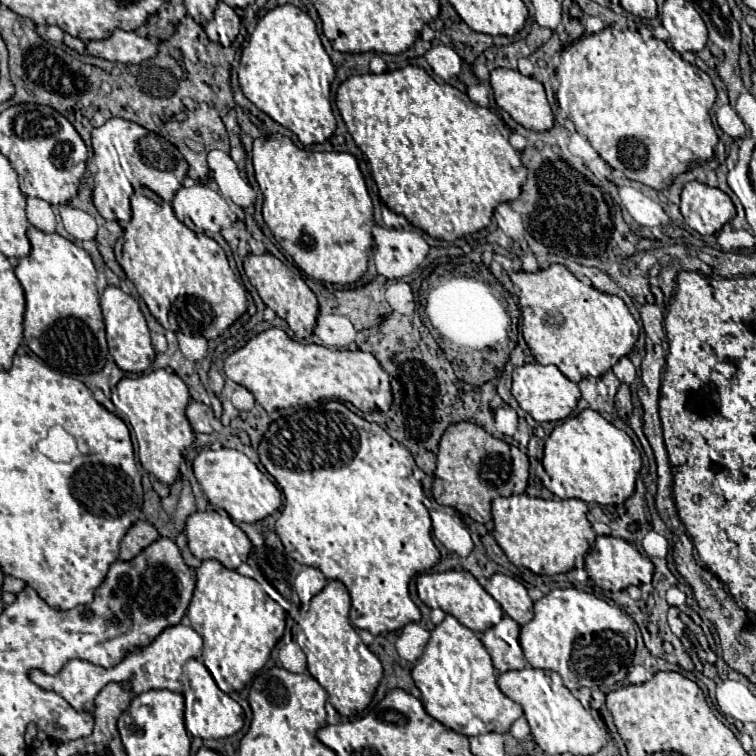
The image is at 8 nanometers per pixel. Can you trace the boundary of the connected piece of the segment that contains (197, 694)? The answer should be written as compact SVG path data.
M202 656L188 660L184 666L184 674L190 680L190 690L184 694L184 719L186 729L192 737L221 739L236 734L244 726L244 710L236 700L232 700L218 688L208 668L204 668Z

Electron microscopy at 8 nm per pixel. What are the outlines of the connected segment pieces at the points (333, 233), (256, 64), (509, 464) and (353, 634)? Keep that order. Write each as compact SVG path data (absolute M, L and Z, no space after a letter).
M264 136L254 140L252 150L256 180L264 194L262 214L278 244L294 258L296 266L320 282L352 284L368 270L368 252L372 248L372 200L364 176L350 152L308 152L298 148L288 136Z
M294 4L276 6L258 20L238 68L244 96L272 120L292 130L304 146L324 142L336 130L329 87L323 85L333 81L335 75L335 66L320 42L316 22Z
M456 422L446 428L438 446L438 466L432 496L438 504L450 506L476 522L492 520L490 502L498 496L522 494L528 484L528 456L516 446L494 438L474 422Z
M330 580L324 590L312 598L308 614L300 620L300 630L306 636L304 650L308 656L308 672L328 692L328 700L340 716L354 716L362 712L372 702L382 680L382 664L368 646L362 644L358 632L350 624L348 612L350 594L346 586L338 580Z

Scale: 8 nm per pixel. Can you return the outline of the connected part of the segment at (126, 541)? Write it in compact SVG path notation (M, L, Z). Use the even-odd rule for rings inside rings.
M138 520L136 524L132 524L132 528L126 532L126 536L120 542L120 556L118 560L128 562L132 558L136 558L146 546L150 546L154 540L158 538L158 532L152 524Z

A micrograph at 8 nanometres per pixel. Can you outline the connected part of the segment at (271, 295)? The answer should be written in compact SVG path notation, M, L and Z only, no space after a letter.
M268 252L262 256L248 254L244 258L244 270L246 270L246 276L250 278L250 284L256 286L262 302L268 308L272 308L282 320L288 322L296 340L310 338L316 318L318 318L318 300L316 300L314 292L306 286L306 282L298 274L294 274L288 266L284 266L276 256L268 254Z

